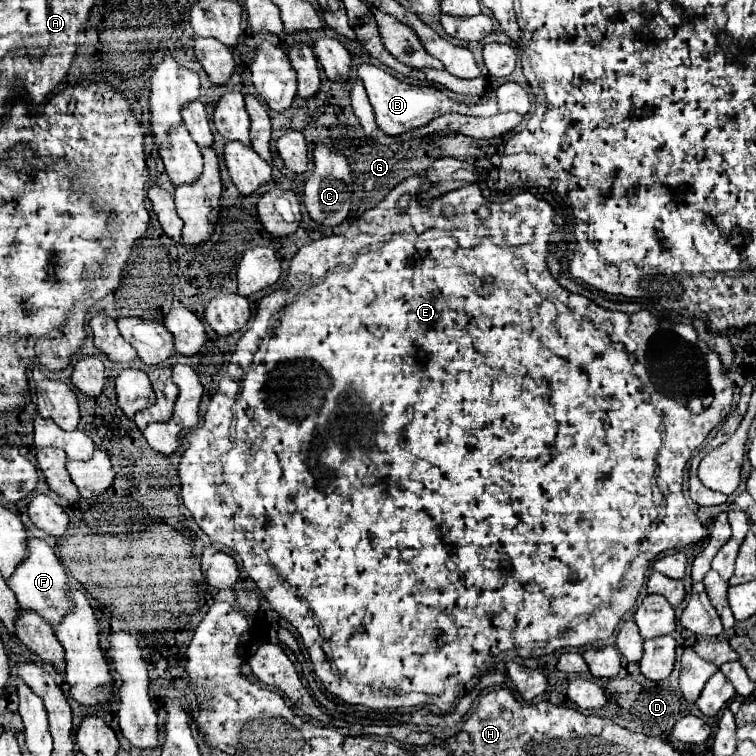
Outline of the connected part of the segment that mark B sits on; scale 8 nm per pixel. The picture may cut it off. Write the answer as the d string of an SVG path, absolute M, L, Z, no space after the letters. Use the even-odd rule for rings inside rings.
M361 63L355 73L367 89L367 97L373 105L377 125L381 131L385 131L387 135L401 135L401 133L407 133L407 131L427 123L427 103L423 103L423 87L421 85L405 83L405 81L397 79L395 75L387 73L385 69L369 65L369 63Z

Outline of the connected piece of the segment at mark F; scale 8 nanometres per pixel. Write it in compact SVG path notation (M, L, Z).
M39 537L27 539L27 557L19 563L15 573L5 579L9 589L15 593L17 603L23 609L33 609L41 617L45 617L51 625L59 623L63 619L65 611L71 611L71 599L67 599L67 573L61 567L61 561L57 559L55 551Z

